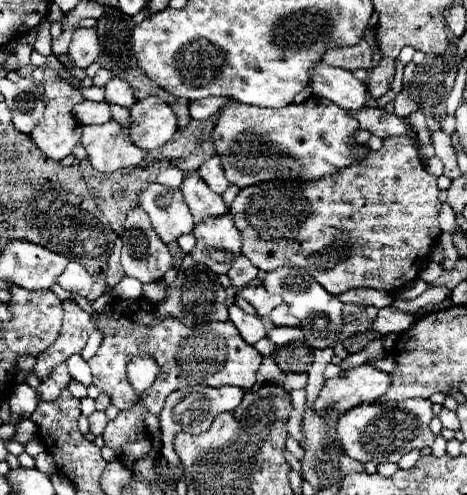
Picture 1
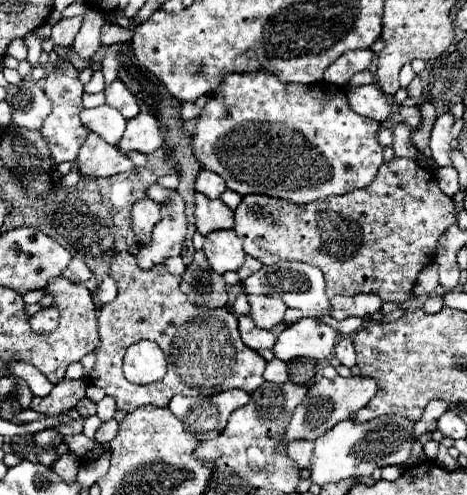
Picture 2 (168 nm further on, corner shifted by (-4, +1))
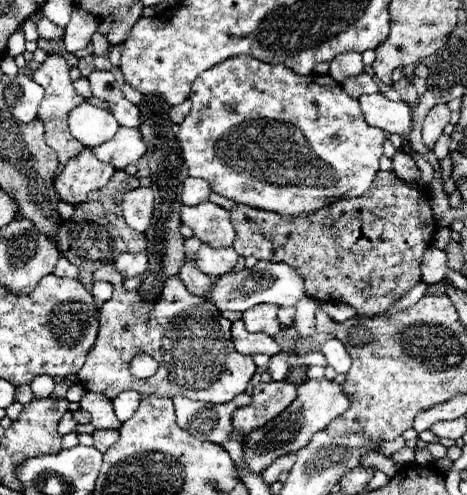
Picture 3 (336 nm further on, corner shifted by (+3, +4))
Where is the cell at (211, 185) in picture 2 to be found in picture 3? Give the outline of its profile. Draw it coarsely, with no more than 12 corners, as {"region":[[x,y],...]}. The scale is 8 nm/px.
{"region":[[186,178],[182,202],[188,206],[208,200],[206,180]]}

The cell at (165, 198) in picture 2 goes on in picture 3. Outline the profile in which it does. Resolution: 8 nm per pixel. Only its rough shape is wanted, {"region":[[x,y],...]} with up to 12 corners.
{"region":[[120,254],[114,260],[122,278],[134,278],[148,268],[148,256]]}

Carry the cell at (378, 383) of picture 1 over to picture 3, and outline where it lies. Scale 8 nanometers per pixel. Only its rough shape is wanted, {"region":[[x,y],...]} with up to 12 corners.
{"region":[[326,378],[302,382],[296,400],[244,436],[244,466],[260,474],[304,448],[346,412]]}

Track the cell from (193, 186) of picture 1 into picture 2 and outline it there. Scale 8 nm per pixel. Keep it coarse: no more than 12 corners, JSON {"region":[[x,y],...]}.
{"region":[[195,193],[195,227],[201,235],[233,227],[221,199]]}

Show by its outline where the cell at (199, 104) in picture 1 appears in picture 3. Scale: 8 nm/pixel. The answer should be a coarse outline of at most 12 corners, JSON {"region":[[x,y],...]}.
{"region":[[190,100],[170,108],[170,120],[180,124],[190,112]]}

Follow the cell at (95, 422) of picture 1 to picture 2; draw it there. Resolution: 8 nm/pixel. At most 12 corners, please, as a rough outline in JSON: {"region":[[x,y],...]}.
{"region":[[115,419],[101,423],[95,441],[109,443],[117,435]]}

